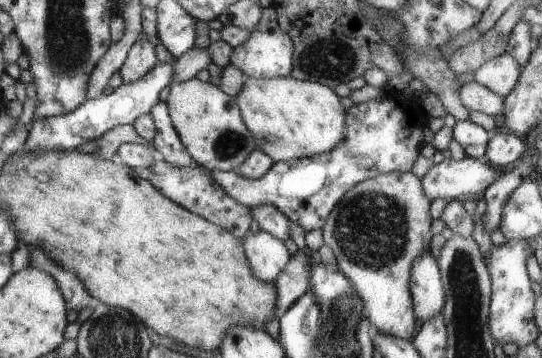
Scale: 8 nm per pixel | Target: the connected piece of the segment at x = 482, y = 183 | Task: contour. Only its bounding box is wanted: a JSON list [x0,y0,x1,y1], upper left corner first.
[420,158,501,201]

